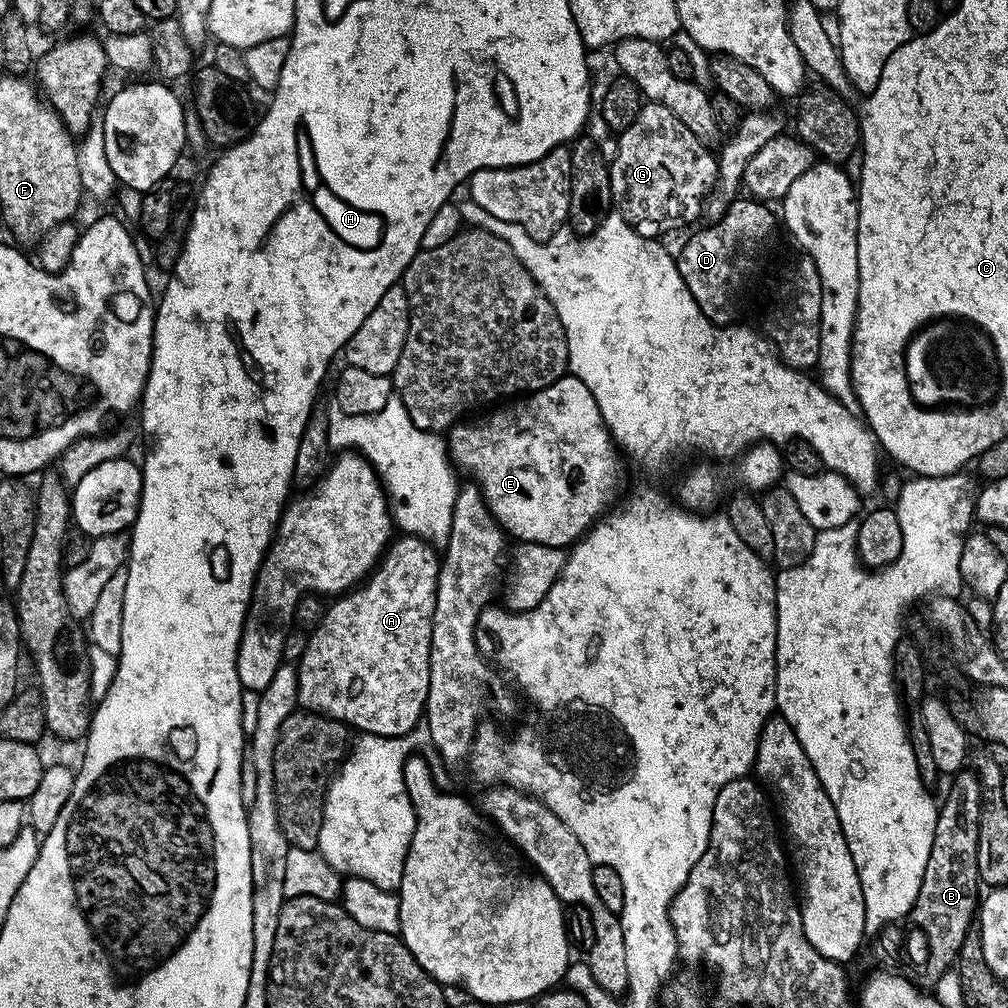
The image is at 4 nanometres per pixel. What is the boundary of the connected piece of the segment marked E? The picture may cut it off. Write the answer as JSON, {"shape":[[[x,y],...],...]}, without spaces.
{"shape":[[[565,374],[541,392],[533,392],[500,407],[492,410],[497,412],[490,413],[488,420],[480,420],[477,424],[457,422],[447,429],[449,457],[461,473],[472,475],[469,477],[480,487],[492,517],[509,537],[517,536],[515,539],[525,544],[567,549],[605,515],[608,500],[617,499],[618,449],[608,434],[598,402],[594,402],[594,394],[586,390],[586,382]]]}

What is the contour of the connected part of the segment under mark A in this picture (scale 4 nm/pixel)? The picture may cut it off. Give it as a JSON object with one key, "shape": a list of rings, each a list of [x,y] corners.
{"shape":[[[407,534],[399,538],[389,543],[380,563],[363,583],[335,597],[325,607],[320,624],[311,629],[296,669],[296,703],[301,709],[320,712],[370,736],[409,735],[411,728],[421,723],[430,690],[430,634],[441,557],[427,540]]]}

